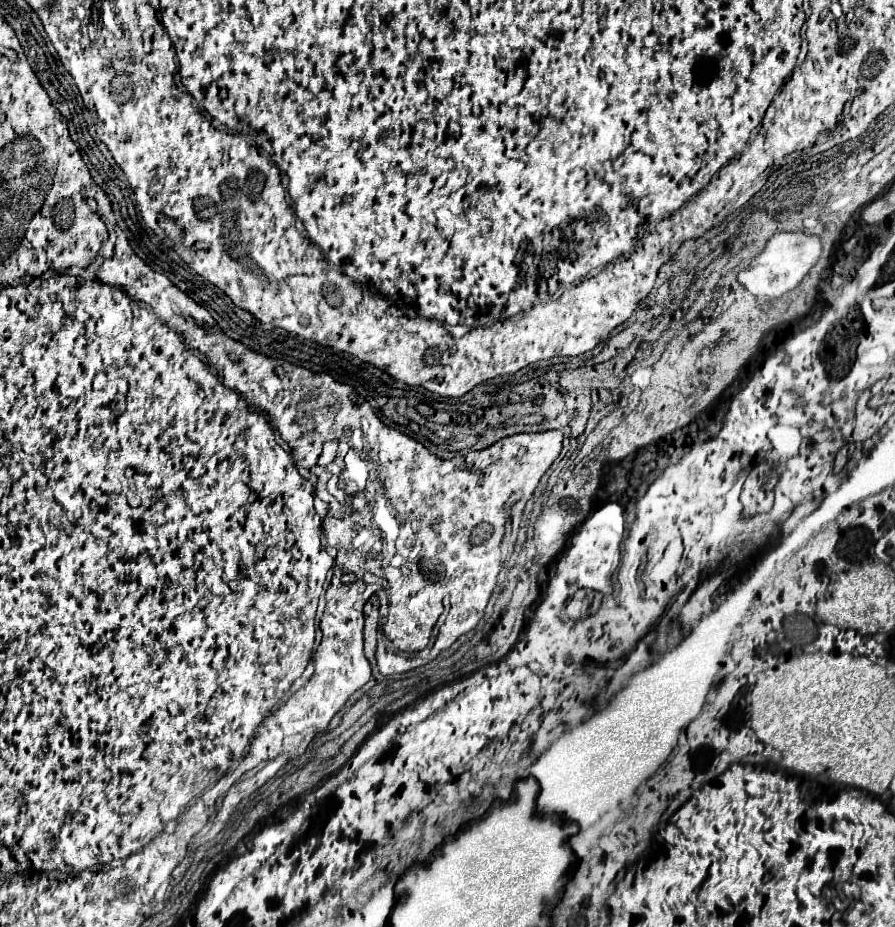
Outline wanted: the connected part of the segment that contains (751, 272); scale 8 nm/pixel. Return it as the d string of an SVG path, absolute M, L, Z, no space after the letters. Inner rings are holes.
M779 231L767 241L763 251L749 263L749 267L745 267L737 275L737 281L755 297L781 297L803 281L803 277L815 265L819 255L821 255L821 237Z

